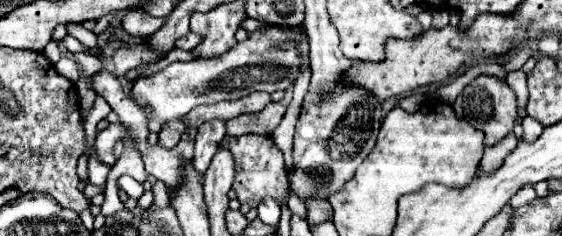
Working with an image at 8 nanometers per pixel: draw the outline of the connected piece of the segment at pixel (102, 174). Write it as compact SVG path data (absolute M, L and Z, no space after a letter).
M91 152L89 158L89 182L95 186L103 186L107 182L107 174L109 174L109 166L103 166L99 160L95 160L95 152Z

